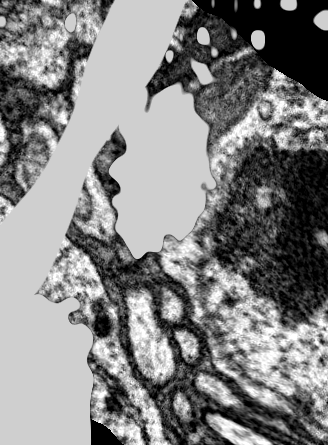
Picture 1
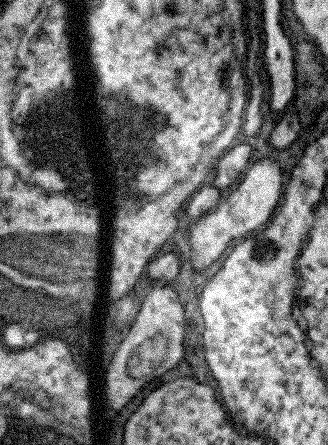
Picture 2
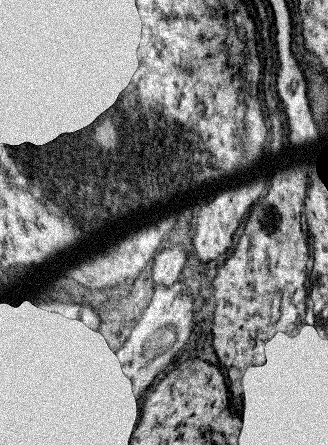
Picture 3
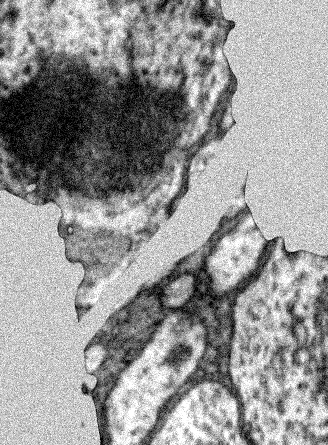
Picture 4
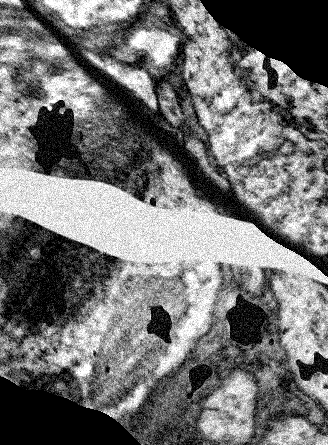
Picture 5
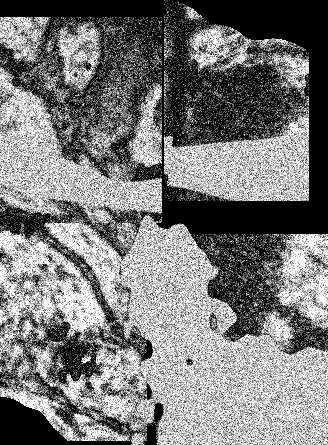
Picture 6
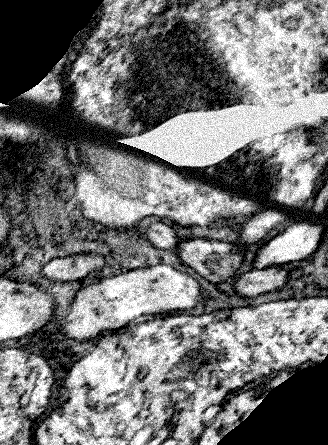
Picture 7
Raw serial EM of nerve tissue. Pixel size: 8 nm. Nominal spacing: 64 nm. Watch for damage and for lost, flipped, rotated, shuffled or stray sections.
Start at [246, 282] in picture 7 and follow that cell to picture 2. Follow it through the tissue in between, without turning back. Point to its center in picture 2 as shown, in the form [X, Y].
[284, 133]

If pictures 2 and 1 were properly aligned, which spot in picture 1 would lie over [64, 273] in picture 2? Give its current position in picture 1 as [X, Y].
[207, 98]

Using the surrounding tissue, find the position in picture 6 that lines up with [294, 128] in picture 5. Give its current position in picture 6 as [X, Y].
[52, 377]

